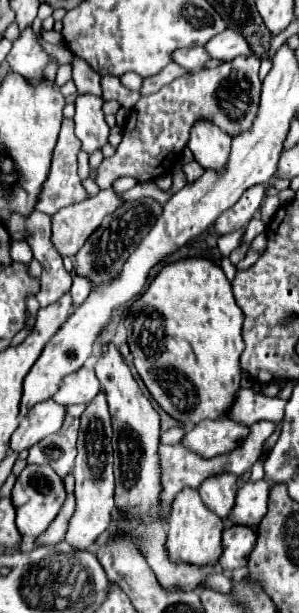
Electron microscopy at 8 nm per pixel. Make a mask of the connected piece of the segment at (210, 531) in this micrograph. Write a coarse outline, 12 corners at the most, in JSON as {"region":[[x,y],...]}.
{"region":[[182,489],[168,521],[170,559],[212,567],[224,521],[194,489]]}

